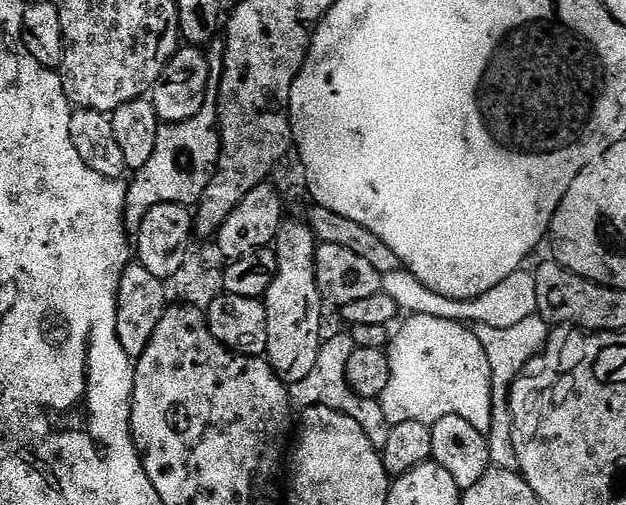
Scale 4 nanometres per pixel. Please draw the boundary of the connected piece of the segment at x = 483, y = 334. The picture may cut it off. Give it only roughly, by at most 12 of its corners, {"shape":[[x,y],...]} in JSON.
{"shape":[[536,314],[509,330],[473,331],[495,380],[489,433],[494,467],[514,461],[503,392],[548,347],[549,325]]}

